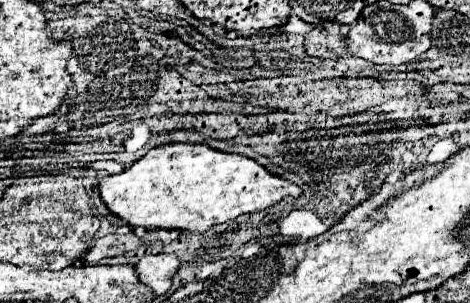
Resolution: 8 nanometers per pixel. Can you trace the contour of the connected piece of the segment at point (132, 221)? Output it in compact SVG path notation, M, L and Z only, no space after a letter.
M169 143L149 149L145 157L135 161L129 169L117 175L103 177L99 183L101 199L109 207L111 213L119 215L125 223L133 227L145 227L145 229L183 229L201 233L207 231L211 225L231 221L239 217L241 213L255 213L263 211L275 203L279 203L283 197L299 197L301 187L269 173L261 163L257 163L251 157L237 155L237 153L225 153L219 149L209 147L207 143Z

